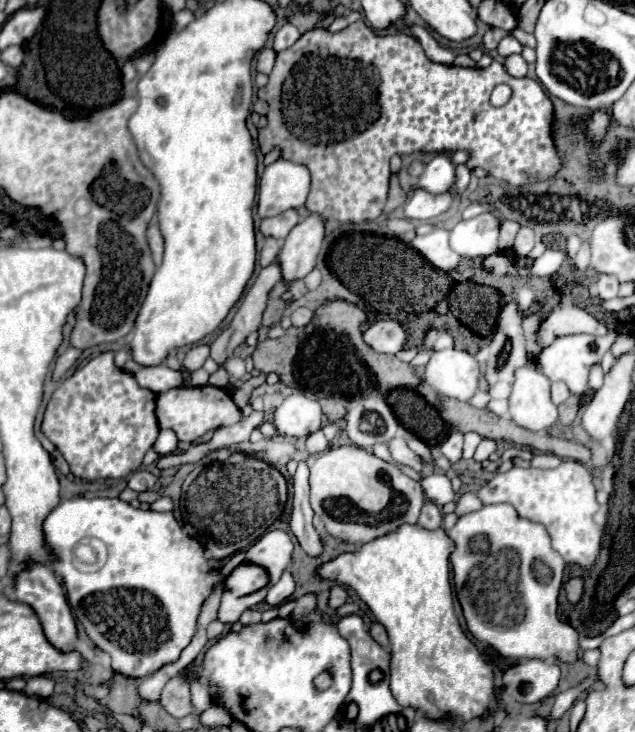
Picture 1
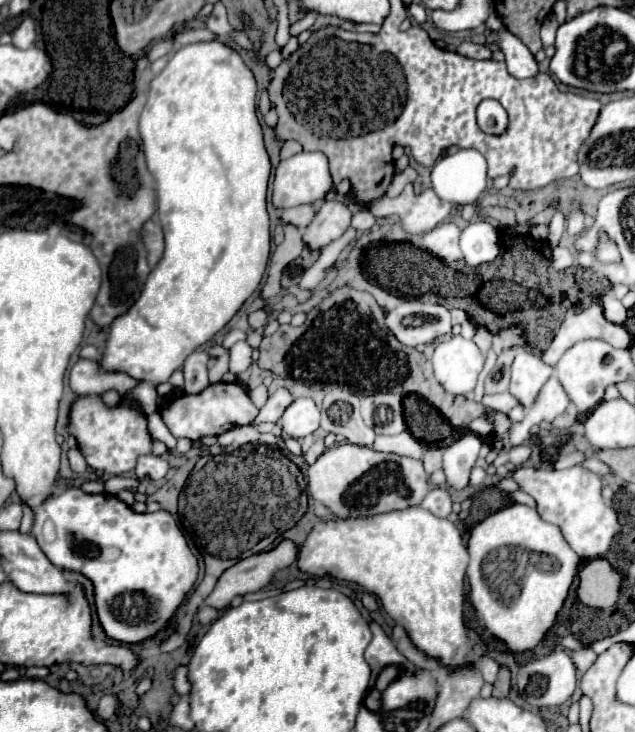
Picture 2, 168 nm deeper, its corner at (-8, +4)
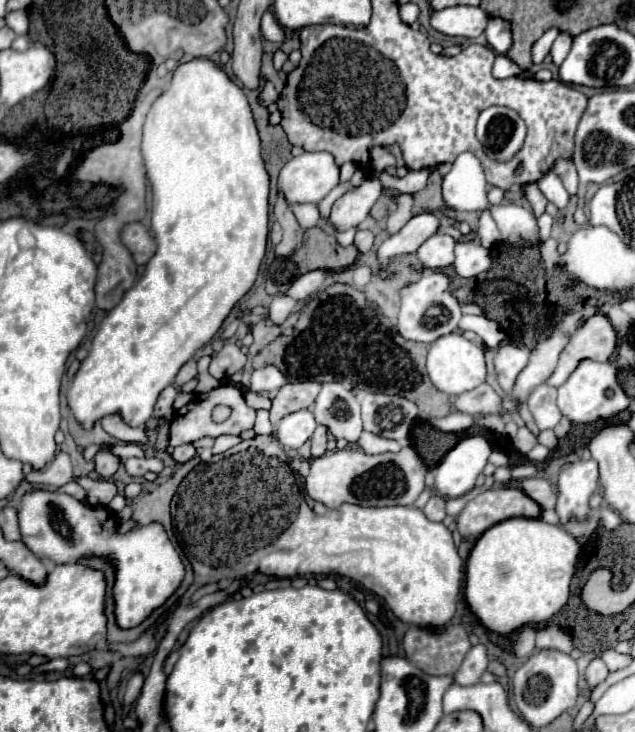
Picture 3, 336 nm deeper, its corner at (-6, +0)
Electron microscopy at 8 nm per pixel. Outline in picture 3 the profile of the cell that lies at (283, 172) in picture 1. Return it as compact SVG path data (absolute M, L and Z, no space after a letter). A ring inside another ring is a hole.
M326 151L318 153L302 153L298 157L292 157L280 171L278 177L278 191L286 195L286 201L290 205L294 203L320 203L340 181L340 167L336 165L334 157Z

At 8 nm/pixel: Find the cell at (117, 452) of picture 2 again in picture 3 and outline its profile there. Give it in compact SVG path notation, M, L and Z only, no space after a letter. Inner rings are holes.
M98 451L96 457L94 457L94 461L96 461L96 473L102 479L110 479L116 473L118 465L120 465L120 459L116 455L108 453L108 451Z

